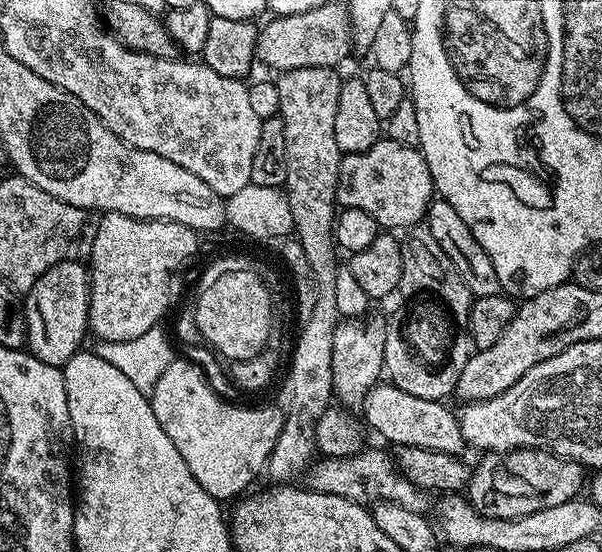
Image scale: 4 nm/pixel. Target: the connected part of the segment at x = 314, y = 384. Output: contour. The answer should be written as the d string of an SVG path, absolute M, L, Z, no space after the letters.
M304 67L303 69L295 69L294 71L283 71L276 76L275 84L279 91L279 111L283 121L283 129L287 137L287 181L285 182L283 191L289 200L289 208L291 209L291 217L293 218L293 231L296 238L301 240L303 245L303 253L307 253L307 261L311 264L311 269L315 269L315 281L317 282L317 296L315 297L315 310L311 312L311 321L307 321L300 328L302 331L297 335L297 344L293 347L293 360L289 363L289 376L285 379L285 384L281 387L281 395L285 399L289 399L289 408L284 408L283 414L285 424L279 433L279 437L275 441L275 449L271 449L271 457L265 462L264 474L270 475L277 485L289 485L294 481L300 480L304 476L310 463L314 462L315 456L318 454L317 442L315 441L315 425L319 421L319 417L323 417L323 413L334 402L333 393L333 370L331 369L331 341L335 338L335 329L337 324L342 322L343 317L339 313L339 305L335 305L335 277L339 266L339 248L335 242L335 216L338 214L339 207L337 202L337 186L339 185L339 169L341 168L341 160L343 152L339 149L339 144L335 142L335 113L339 110L339 89L341 88L342 76L337 76L338 72L331 67Z

